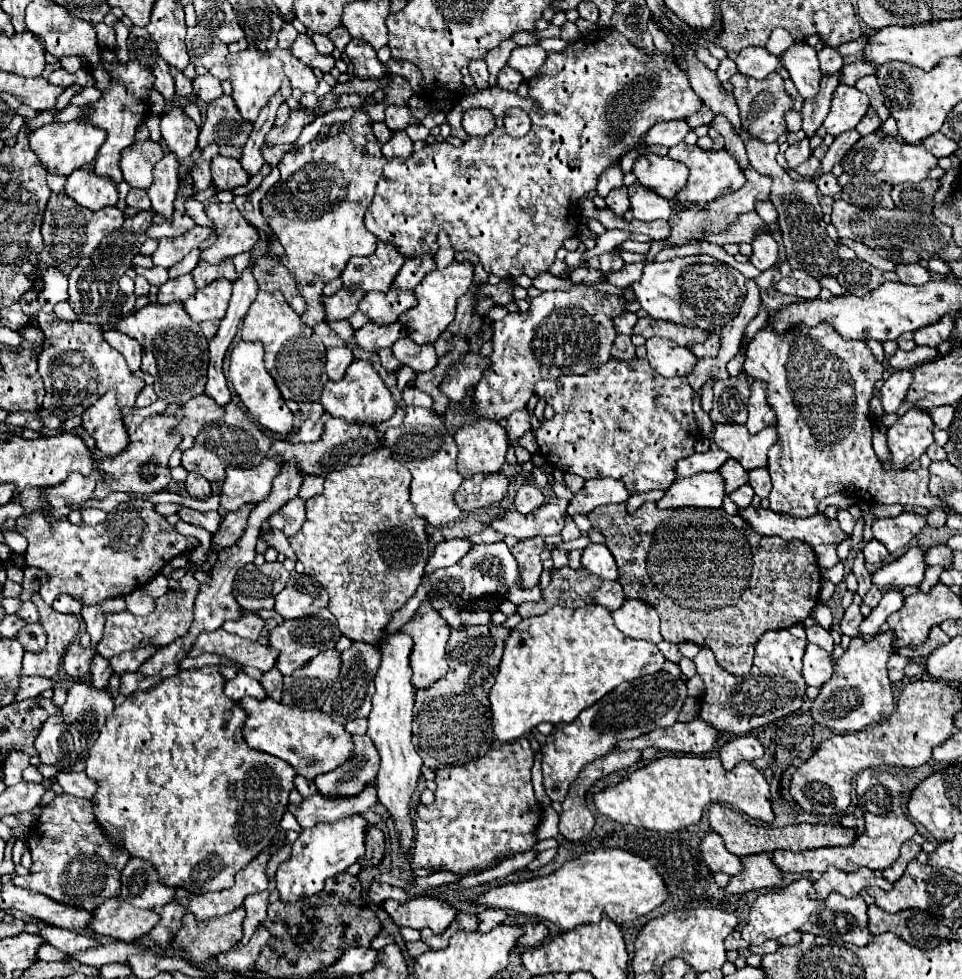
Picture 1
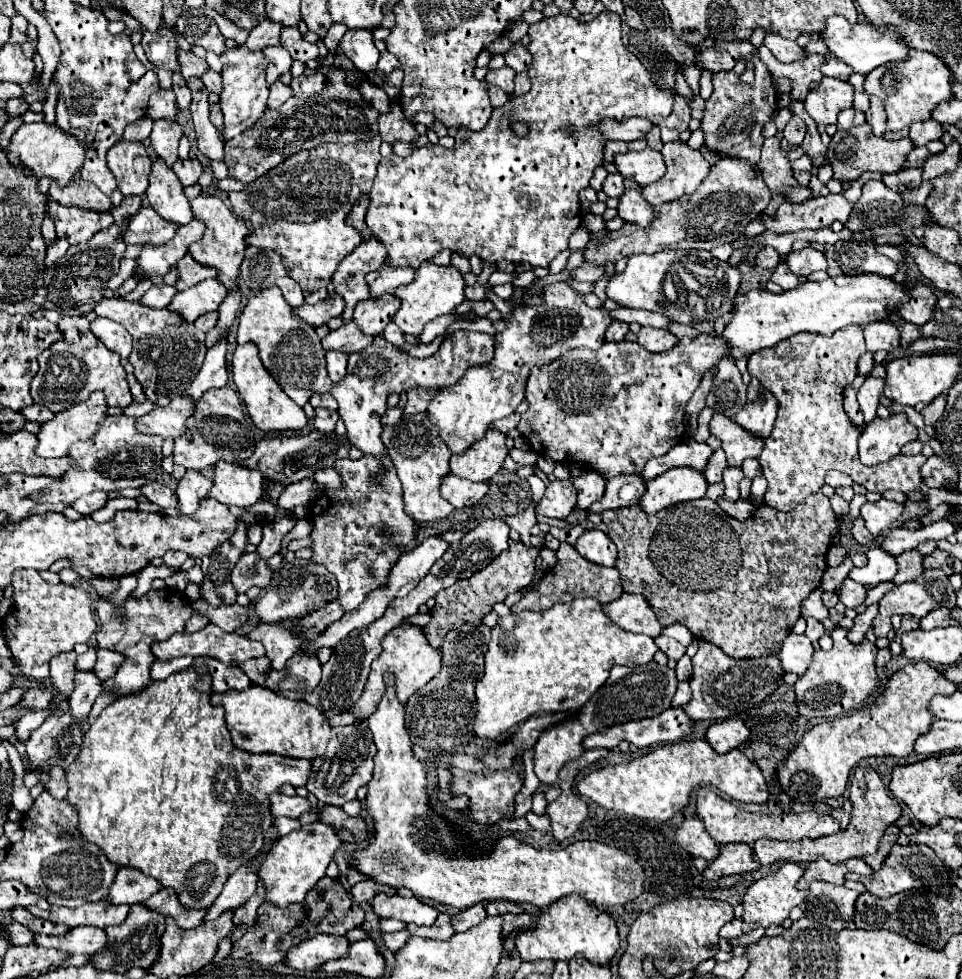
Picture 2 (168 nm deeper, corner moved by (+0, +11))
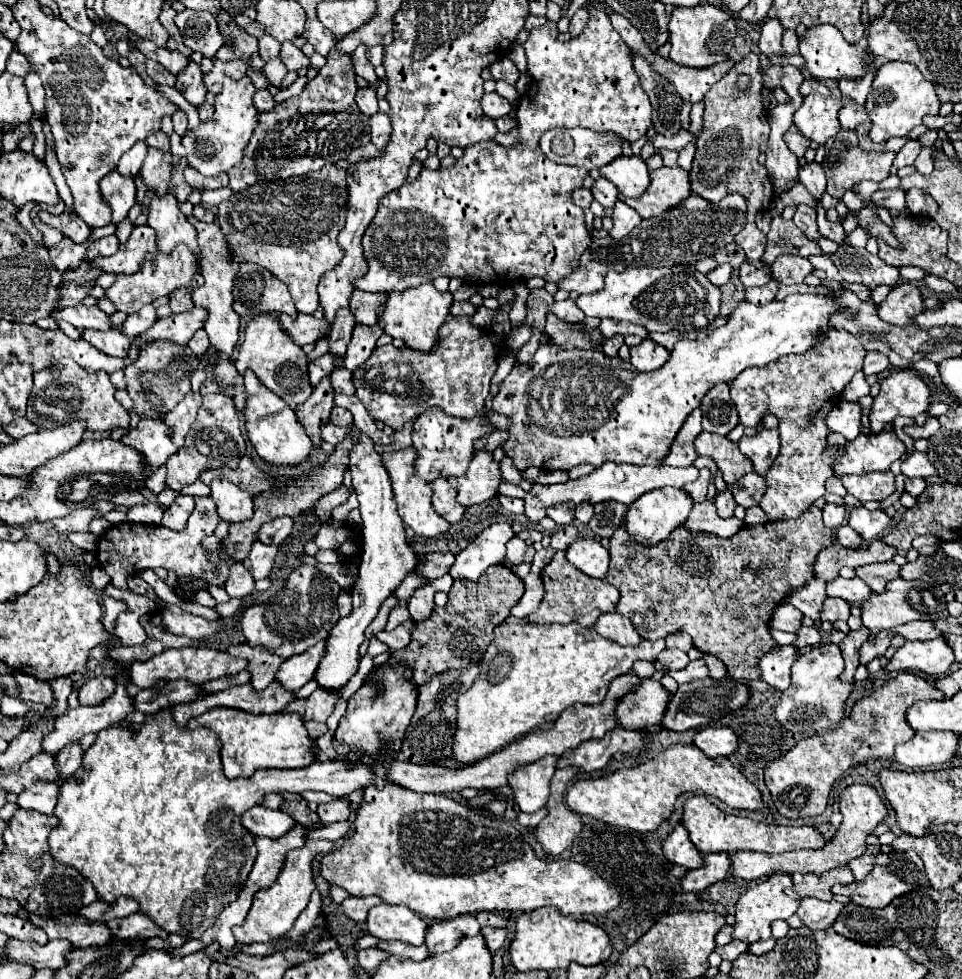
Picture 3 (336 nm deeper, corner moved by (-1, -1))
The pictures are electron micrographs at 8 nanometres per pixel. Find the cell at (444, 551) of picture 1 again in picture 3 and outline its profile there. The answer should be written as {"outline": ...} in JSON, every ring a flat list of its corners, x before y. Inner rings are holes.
{"outline":[[322,640,322,644,316,644,314,648,298,656,292,656,290,660,284,660,274,676,274,682,278,682,288,692,302,688,314,676,314,668,322,658,322,648,326,648,326,640]]}

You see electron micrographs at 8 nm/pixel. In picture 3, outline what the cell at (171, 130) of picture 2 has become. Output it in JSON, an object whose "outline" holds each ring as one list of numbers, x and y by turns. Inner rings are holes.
{"outline":[[150,148,140,168,140,178,146,186,146,192,150,196,166,194,170,176,172,176,172,152,160,152,156,148]]}

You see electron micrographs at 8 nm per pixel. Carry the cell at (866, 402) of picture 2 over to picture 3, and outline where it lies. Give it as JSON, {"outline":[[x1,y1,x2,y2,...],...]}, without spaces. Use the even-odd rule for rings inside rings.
{"outline":[[842,400,836,404,828,416,826,416,826,426,832,432,842,434,846,440,854,440,860,434,862,422,860,422,860,404,858,402,846,402]]}

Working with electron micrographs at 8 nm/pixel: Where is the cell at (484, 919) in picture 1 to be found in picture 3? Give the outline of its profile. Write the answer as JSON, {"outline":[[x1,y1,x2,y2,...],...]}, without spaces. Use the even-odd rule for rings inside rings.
{"outline":[[458,916,442,922,432,922,426,932,426,948,430,956,436,956,440,952,448,952,458,946,462,938,480,934,480,924,474,916]]}

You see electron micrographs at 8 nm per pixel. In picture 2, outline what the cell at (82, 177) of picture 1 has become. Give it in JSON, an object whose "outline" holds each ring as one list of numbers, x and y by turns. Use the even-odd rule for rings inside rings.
{"outline":[[75,178,75,180,71,180,71,184,67,184,63,188,57,182,53,182,47,196,57,200,59,204,67,204,67,206,73,204,73,206,81,206,81,208,89,208,89,210,97,210,97,212,111,210,111,198,105,196,93,182,87,182,83,178]]}

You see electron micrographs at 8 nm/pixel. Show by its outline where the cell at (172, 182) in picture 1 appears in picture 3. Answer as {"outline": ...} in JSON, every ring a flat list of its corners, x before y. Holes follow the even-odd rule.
{"outline":[[154,196,148,206,148,226,156,232,156,248,162,254,170,254,178,244,188,246,188,250,196,256,196,268,198,264,198,242,194,226,188,222,188,218,180,212,178,200,174,196]]}

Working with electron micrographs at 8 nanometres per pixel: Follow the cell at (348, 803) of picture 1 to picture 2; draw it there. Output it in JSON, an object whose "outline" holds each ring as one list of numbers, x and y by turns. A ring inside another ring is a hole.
{"outline":[[275,792,271,796,271,812,273,812,273,816,291,816,291,818,297,818,297,816,301,816,305,812,313,812,319,818,321,806,313,806,309,802,309,798,285,796,281,792]]}

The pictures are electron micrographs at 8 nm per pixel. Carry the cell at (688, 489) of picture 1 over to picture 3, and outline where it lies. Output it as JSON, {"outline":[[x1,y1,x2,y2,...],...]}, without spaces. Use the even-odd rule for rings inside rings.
{"outline":[[662,488,662,490,646,492,646,496,640,496,638,500,634,500,634,504,628,506,624,526,636,542,644,546,656,546,658,542,666,540,674,528,684,524,684,520,692,510,692,504,694,502,680,488]]}

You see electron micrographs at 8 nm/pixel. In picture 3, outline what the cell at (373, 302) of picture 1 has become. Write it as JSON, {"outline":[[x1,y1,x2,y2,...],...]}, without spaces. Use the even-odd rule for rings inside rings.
{"outline":[[356,326,352,332,352,340,348,344,348,352,344,356,344,366,354,372,360,368,376,348,376,340,382,336,382,328,378,326]]}

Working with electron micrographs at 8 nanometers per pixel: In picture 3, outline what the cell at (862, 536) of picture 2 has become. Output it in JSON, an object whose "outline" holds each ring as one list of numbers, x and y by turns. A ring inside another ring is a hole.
{"outline":[[844,524,844,526,840,526,836,530,836,542,842,544,842,546,846,546,846,548,858,548,862,544,862,538,858,536,858,532,850,530,850,526]]}

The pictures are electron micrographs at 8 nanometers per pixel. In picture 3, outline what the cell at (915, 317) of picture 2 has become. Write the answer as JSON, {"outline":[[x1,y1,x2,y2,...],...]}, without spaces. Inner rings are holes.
{"outline":[[898,284,894,286,882,304,876,306,878,318,894,324,894,326,906,326,906,320,914,316,914,312,922,312,922,296,920,290,912,284]]}

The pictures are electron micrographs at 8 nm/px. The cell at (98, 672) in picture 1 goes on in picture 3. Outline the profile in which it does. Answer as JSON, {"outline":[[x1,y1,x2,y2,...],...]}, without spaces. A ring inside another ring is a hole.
{"outline":[[72,744,70,748,64,748,58,754,58,760,56,760,56,770,58,770,56,784,60,784,62,780,66,780,68,776,72,776,74,770,78,770,80,766,82,766,82,750,80,750,80,744]]}

